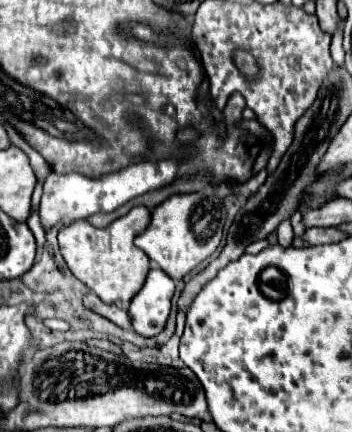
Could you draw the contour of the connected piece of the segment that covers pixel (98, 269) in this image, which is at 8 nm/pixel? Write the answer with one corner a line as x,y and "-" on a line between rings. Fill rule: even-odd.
144,206
132,208
126,216
110,222
106,228
94,228
86,220
76,220
58,232
62,256
72,274
82,280
102,302
130,302
144,286
150,270
150,258
134,246
134,238
150,224
150,212

